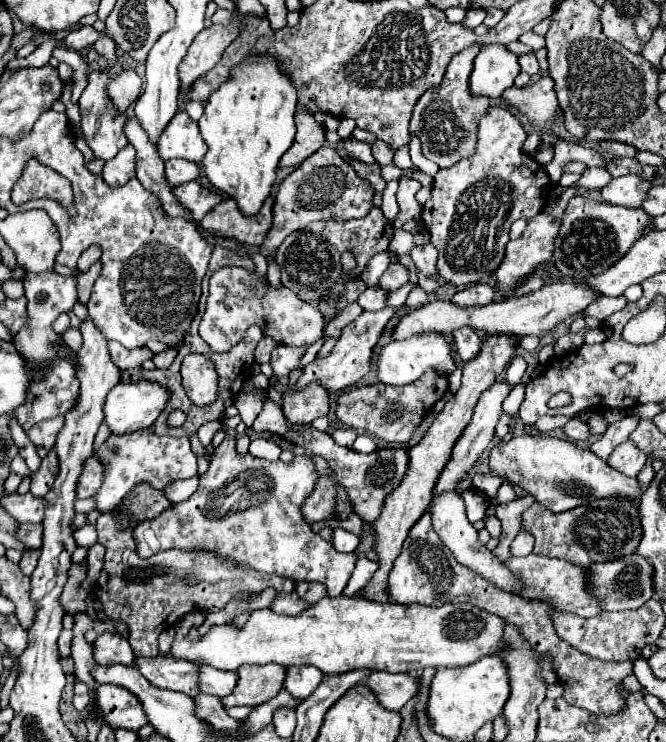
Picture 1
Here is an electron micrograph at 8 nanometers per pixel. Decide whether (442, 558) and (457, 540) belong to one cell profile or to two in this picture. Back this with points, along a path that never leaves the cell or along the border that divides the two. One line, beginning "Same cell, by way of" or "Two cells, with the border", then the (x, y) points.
Two cells, with the border (431, 511), (434, 531), (442, 540), (442, 543), (454, 554), (455, 560), (459, 564), (471, 569), (471, 572), (478, 573), (479, 576)

